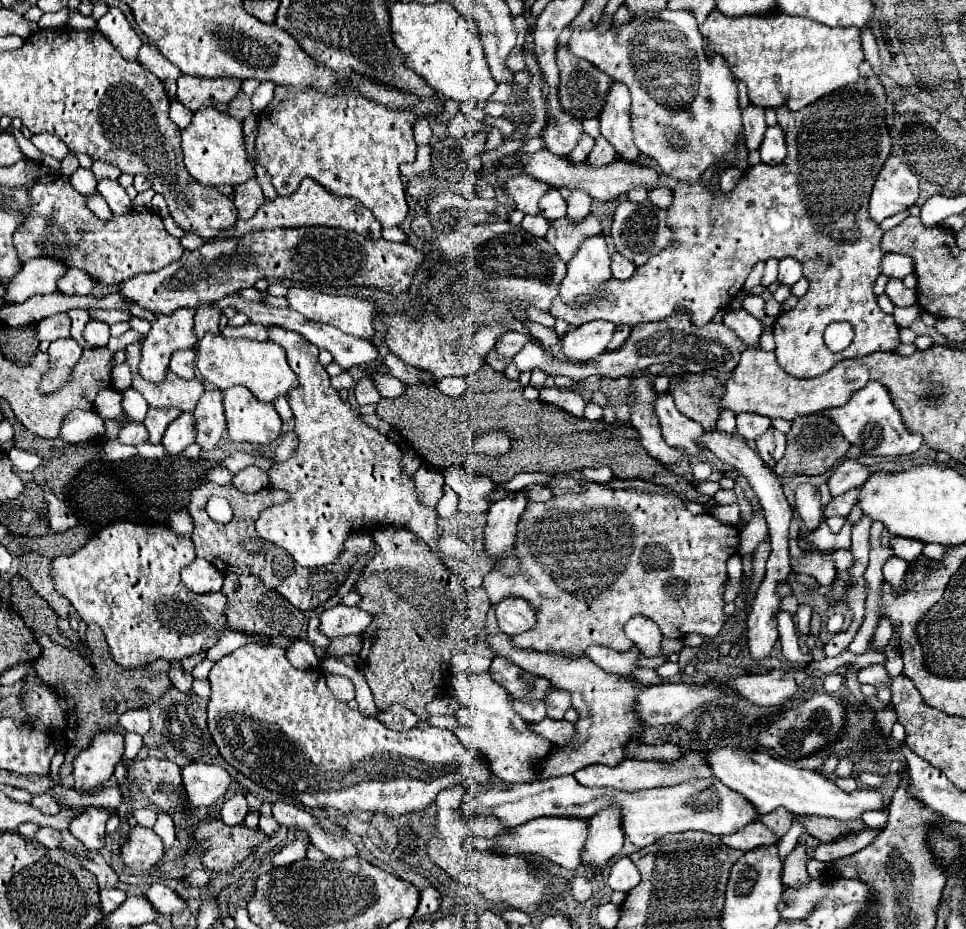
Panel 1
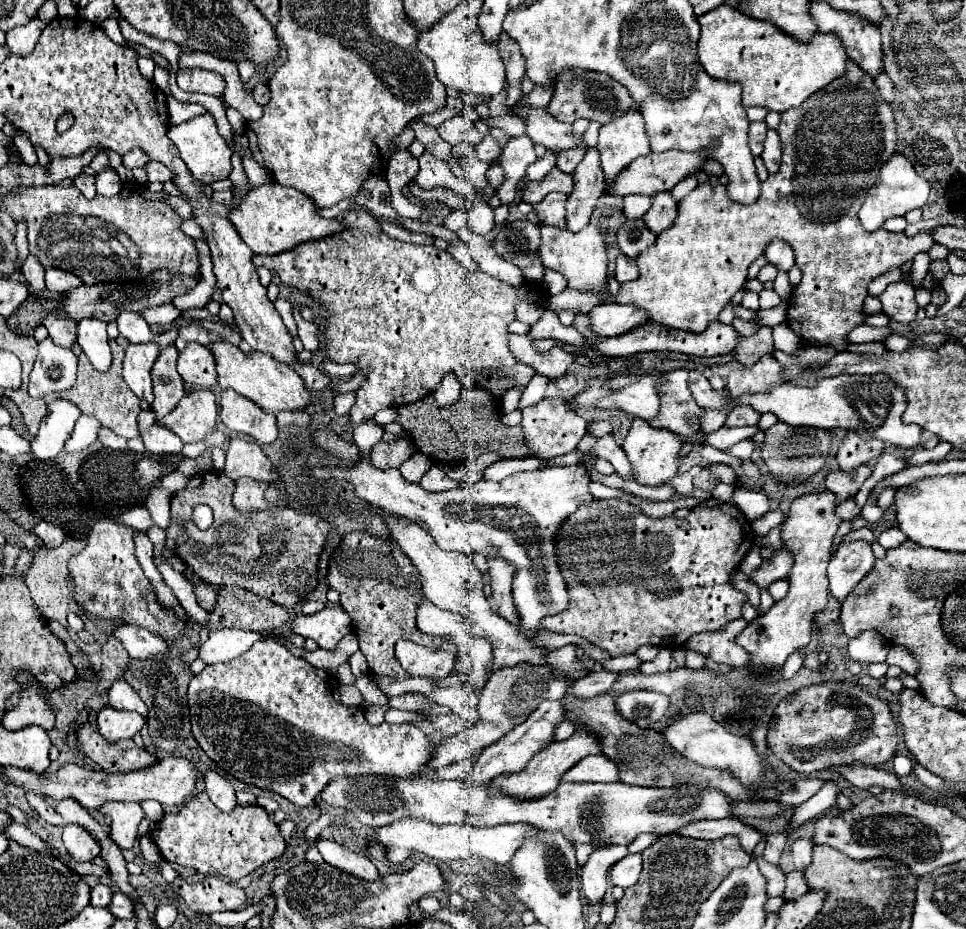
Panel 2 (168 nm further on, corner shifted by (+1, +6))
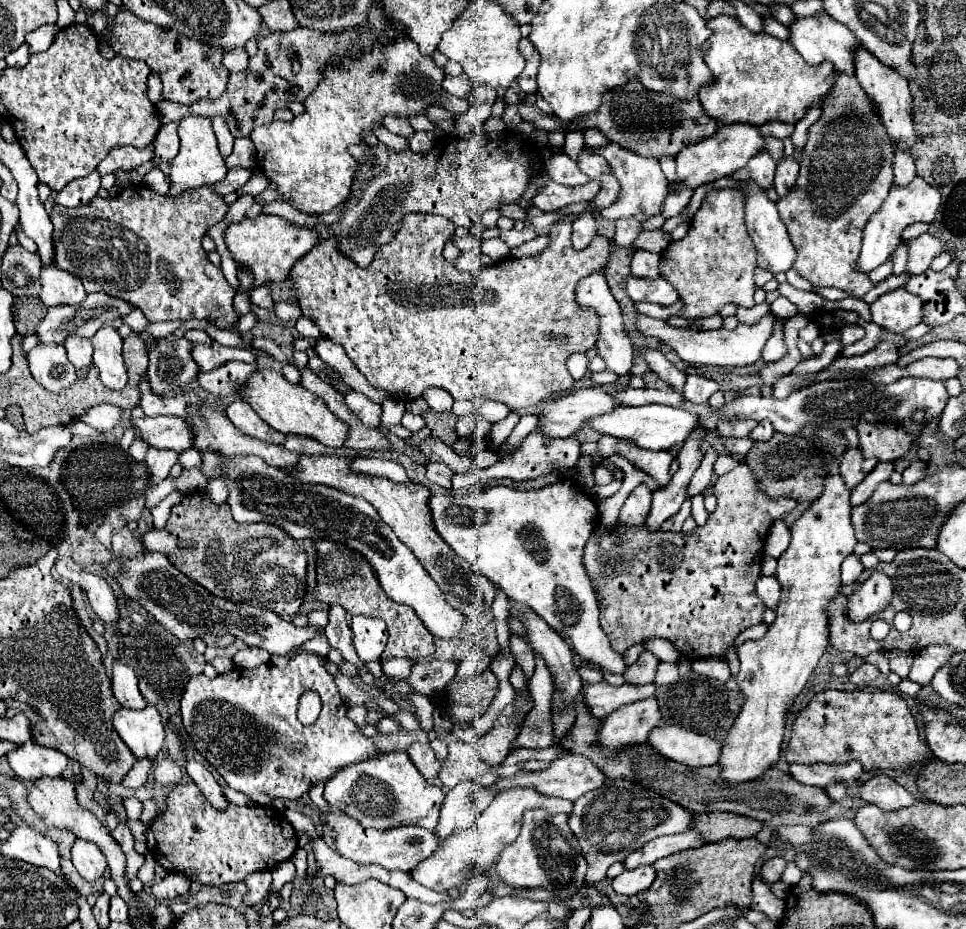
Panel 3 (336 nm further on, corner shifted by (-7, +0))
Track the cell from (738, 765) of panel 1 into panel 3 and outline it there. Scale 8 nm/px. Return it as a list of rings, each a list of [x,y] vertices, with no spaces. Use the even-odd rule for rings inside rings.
[[[681,726],[653,728],[647,742],[661,756],[693,768],[713,766],[721,754],[721,744],[717,740],[705,734],[695,734],[693,730],[685,730]]]

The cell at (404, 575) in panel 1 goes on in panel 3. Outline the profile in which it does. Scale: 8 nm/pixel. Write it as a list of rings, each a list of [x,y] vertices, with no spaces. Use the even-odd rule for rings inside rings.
[[[315,540],[313,546],[317,550],[317,562],[315,562],[315,568],[317,568],[317,586],[315,586],[313,598],[317,602],[329,604],[329,606],[339,604],[351,616],[361,614],[361,616],[381,618],[387,624],[387,630],[389,630],[389,642],[387,642],[387,646],[383,650],[383,656],[381,656],[383,660],[399,658],[399,656],[417,660],[417,658],[429,656],[435,650],[433,636],[429,634],[429,630],[425,630],[425,626],[417,618],[417,614],[413,614],[413,610],[409,606],[393,602],[381,590],[381,586],[377,582],[377,576],[373,574],[371,566],[367,564],[367,560],[359,552],[349,550],[347,546],[341,546],[341,544],[331,542],[331,540]]]

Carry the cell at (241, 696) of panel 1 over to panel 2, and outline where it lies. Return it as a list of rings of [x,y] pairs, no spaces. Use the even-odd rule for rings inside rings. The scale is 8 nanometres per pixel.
[[[259,640],[255,642],[243,656],[225,662],[225,664],[209,664],[205,666],[205,670],[197,676],[193,676],[191,684],[189,684],[189,712],[191,712],[191,726],[193,726],[193,736],[197,738],[199,746],[205,748],[207,756],[213,758],[227,774],[231,774],[237,780],[243,780],[247,784],[253,784],[257,788],[265,788],[265,790],[273,790],[281,796],[285,796],[287,800],[291,800],[297,806],[311,806],[317,796],[331,784],[331,780],[335,780],[337,776],[397,776],[399,780],[405,780],[405,776],[423,776],[427,774],[427,764],[433,758],[435,752],[435,744],[431,742],[431,738],[415,724],[405,722],[405,724],[387,724],[383,722],[381,726],[371,726],[365,718],[365,710],[363,708],[347,708],[343,706],[341,698],[339,698],[339,682],[333,674],[311,666],[309,662],[305,662],[303,658],[295,658],[285,646],[273,642],[273,640]]]

